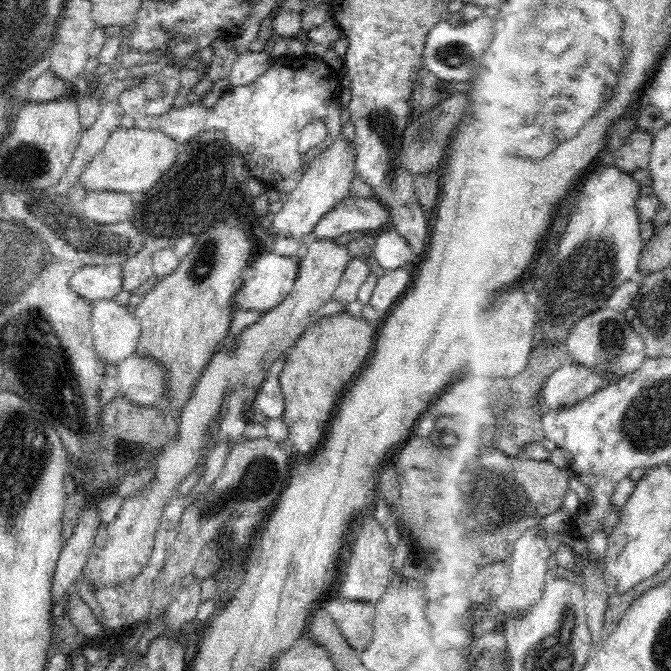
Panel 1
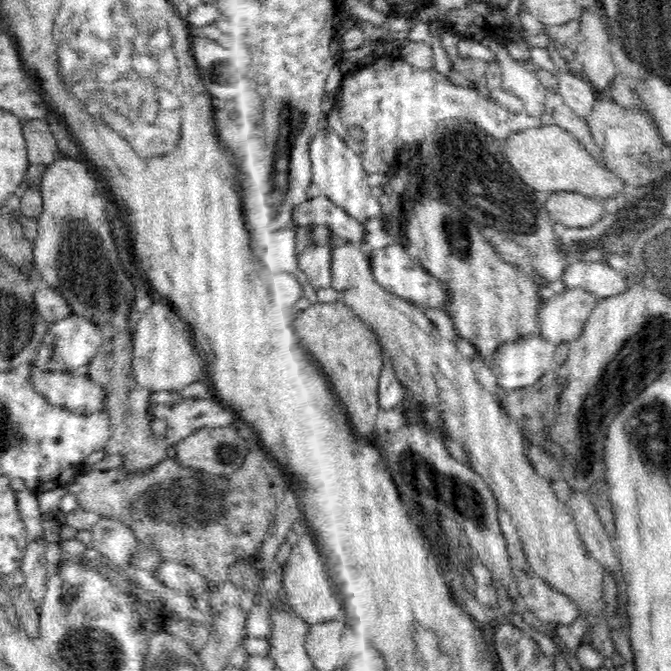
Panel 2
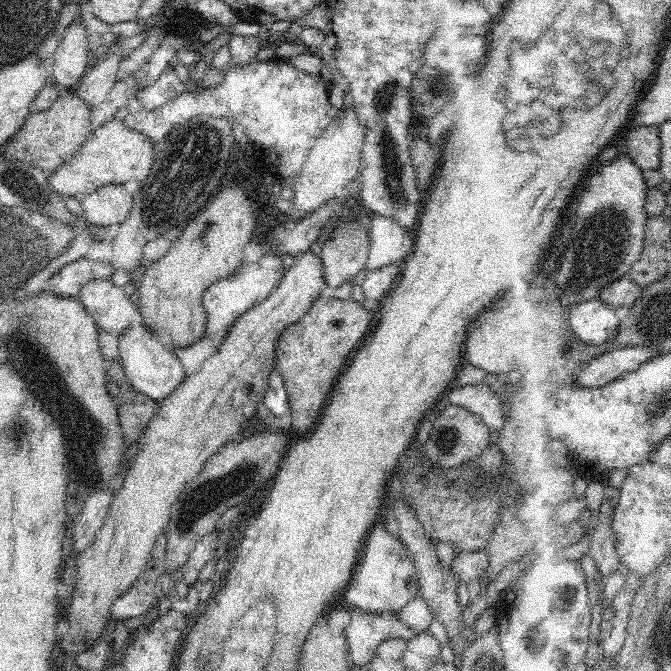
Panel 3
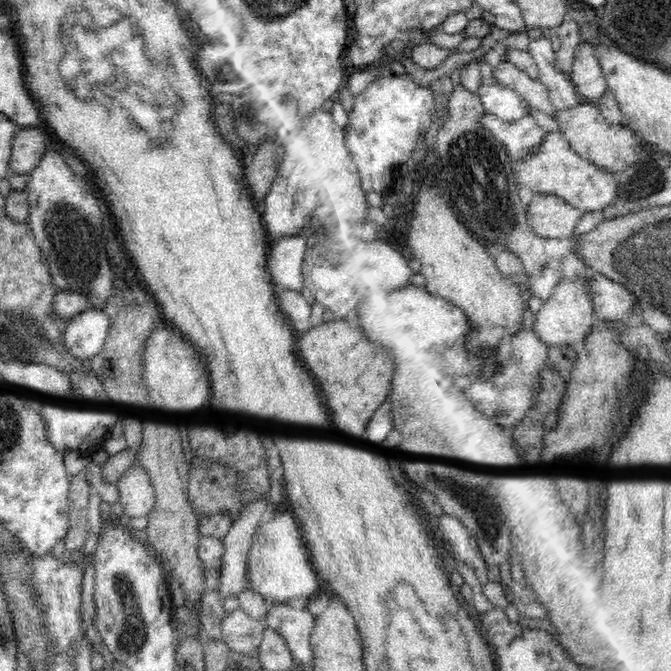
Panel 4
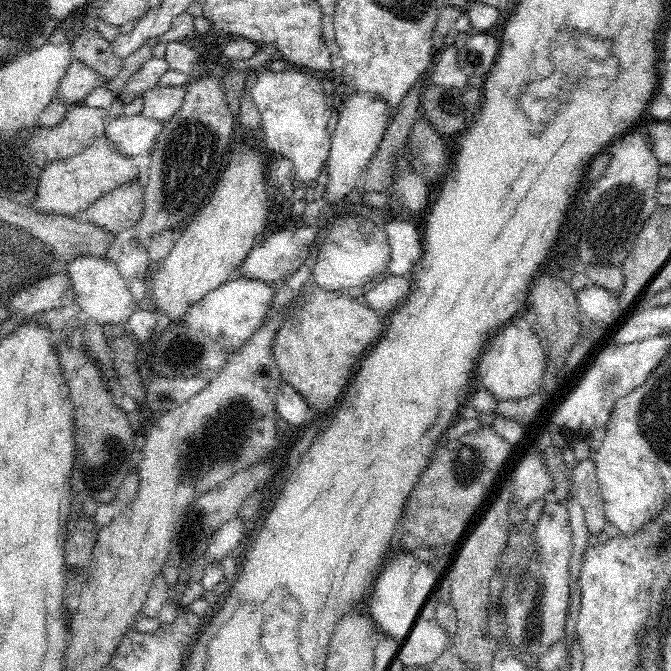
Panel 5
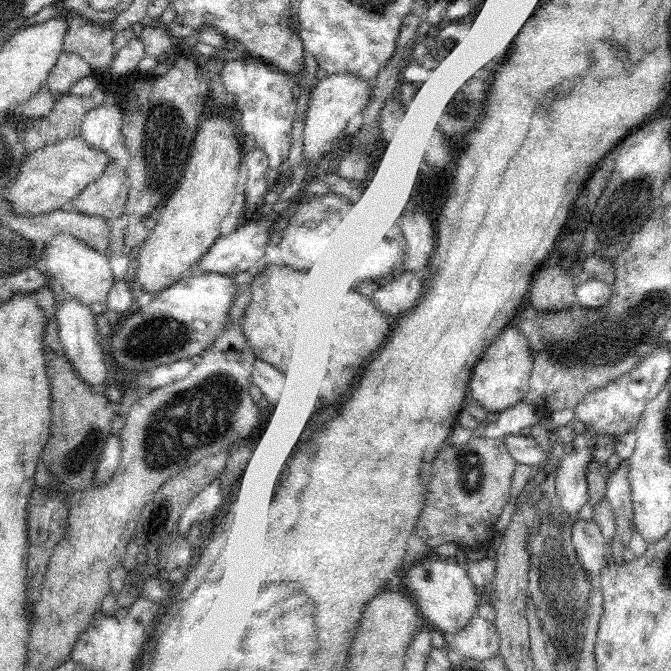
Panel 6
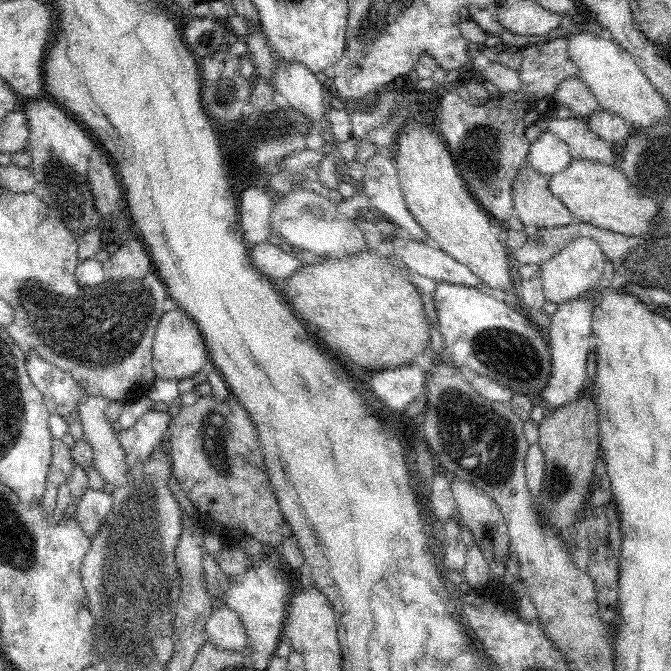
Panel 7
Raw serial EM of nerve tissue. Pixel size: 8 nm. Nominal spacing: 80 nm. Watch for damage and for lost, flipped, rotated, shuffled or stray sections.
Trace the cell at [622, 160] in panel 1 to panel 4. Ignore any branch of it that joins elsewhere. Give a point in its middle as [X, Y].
[29, 144]

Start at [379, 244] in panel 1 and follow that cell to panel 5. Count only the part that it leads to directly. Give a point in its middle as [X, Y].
[404, 247]

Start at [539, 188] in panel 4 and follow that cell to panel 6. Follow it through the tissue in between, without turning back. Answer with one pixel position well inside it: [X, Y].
[52, 178]

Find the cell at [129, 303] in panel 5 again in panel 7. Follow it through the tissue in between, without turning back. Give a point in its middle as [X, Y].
[578, 266]

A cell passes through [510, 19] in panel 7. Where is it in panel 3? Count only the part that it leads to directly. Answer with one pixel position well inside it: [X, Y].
[116, 0]

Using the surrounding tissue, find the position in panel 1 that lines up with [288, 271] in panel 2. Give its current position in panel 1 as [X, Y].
[380, 271]

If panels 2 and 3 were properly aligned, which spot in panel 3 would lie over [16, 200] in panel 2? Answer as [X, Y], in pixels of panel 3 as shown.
[667, 203]

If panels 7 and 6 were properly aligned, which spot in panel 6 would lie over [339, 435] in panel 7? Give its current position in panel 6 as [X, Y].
[355, 454]

